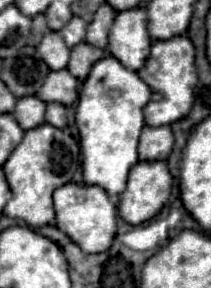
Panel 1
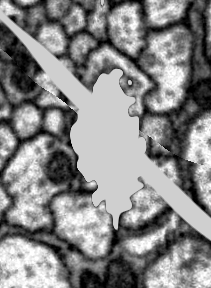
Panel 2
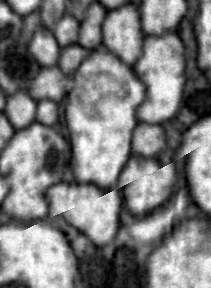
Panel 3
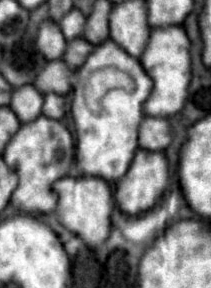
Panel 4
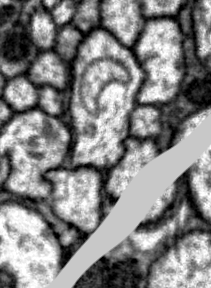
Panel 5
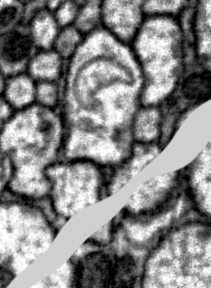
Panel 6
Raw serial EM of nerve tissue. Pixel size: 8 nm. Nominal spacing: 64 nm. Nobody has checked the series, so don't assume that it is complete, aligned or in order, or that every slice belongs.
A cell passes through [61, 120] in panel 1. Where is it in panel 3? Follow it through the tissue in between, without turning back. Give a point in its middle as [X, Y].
[47, 113]

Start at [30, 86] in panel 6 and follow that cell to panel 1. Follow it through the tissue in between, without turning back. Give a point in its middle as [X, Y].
[30, 114]

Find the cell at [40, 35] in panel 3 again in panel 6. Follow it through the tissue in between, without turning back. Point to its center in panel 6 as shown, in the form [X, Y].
[44, 33]

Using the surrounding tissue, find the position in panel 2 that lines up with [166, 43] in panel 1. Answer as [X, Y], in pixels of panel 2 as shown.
[164, 36]

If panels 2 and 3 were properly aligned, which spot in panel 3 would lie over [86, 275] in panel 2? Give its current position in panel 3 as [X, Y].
[93, 262]

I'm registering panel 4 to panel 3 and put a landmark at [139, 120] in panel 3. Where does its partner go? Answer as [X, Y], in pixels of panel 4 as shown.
[146, 116]

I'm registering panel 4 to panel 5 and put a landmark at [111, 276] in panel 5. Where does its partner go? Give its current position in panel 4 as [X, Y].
[103, 267]

